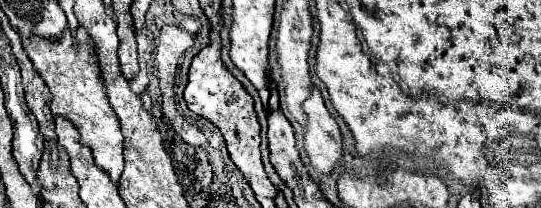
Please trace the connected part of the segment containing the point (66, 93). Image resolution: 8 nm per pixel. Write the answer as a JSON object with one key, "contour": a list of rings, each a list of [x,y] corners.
{"contour":[[[79,27],[77,39],[73,39],[71,31],[63,31],[63,35],[55,41],[41,39],[37,35],[21,37],[23,49],[27,57],[31,59],[35,71],[43,77],[45,85],[49,87],[53,101],[51,101],[51,113],[63,115],[75,123],[75,127],[81,133],[83,145],[87,145],[93,151],[95,165],[101,167],[111,175],[111,181],[117,185],[119,175],[123,173],[123,135],[121,135],[121,123],[115,117],[115,111],[109,107],[109,99],[105,93],[105,83],[99,73],[99,63],[95,57],[95,43],[87,29]]]}

